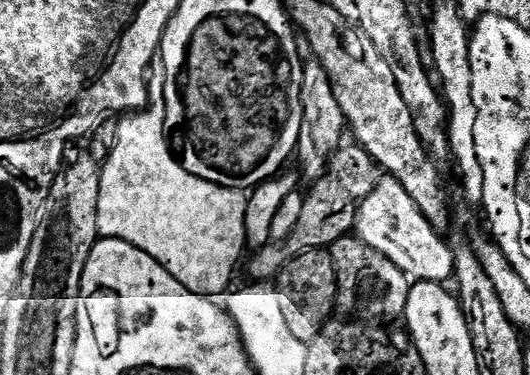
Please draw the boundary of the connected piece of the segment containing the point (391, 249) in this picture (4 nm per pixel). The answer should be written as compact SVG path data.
M389 176L379 177L374 191L358 208L356 237L364 240L364 244L376 248L376 252L384 252L384 256L388 256L388 260L392 260L392 264L396 264L396 268L400 268L411 280L446 284L453 279L454 251L451 243L449 241L446 243L438 234L441 233L422 215L420 208L416 208L412 196L408 196L408 192L404 192L401 184Z

